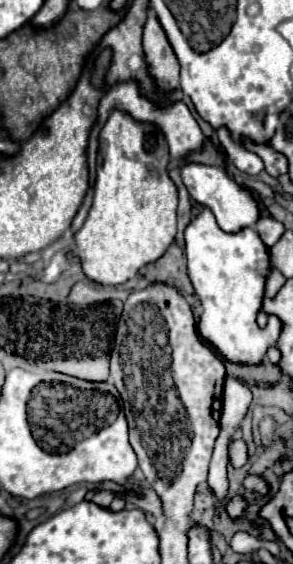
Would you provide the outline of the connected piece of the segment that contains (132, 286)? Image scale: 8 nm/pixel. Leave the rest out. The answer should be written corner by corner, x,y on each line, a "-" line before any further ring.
176,242
170,244
168,252
164,252
164,256
160,260
140,268
140,272
132,280
122,284
120,288
124,288
124,290
142,290
152,282
166,282
166,284
174,286
180,292
194,294
194,288
192,288
192,284
188,280
188,274
186,274
184,252

